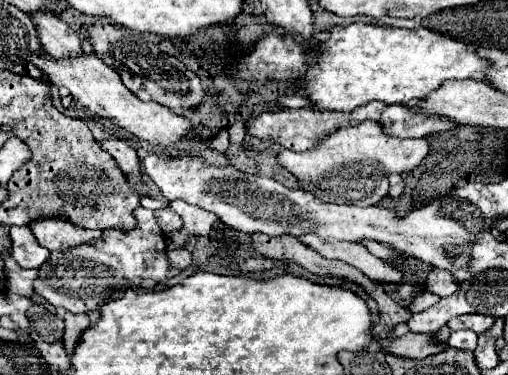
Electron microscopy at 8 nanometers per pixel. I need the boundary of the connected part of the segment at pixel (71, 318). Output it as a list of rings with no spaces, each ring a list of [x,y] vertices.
[[[66,312],[66,316],[64,316],[64,346],[66,346],[68,354],[78,344],[82,330],[88,328],[88,326],[90,326],[88,314],[72,314],[72,312]]]

